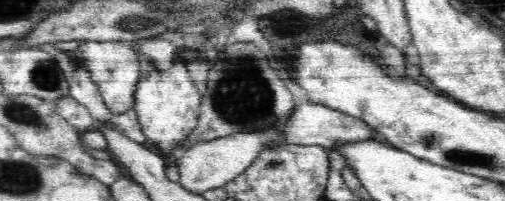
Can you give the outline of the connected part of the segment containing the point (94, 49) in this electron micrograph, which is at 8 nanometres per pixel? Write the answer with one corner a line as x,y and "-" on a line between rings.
84,41
74,54
82,62
84,69
90,73
92,80
98,85
103,101
114,116
133,108
135,86
140,78
140,64
138,55
125,41

